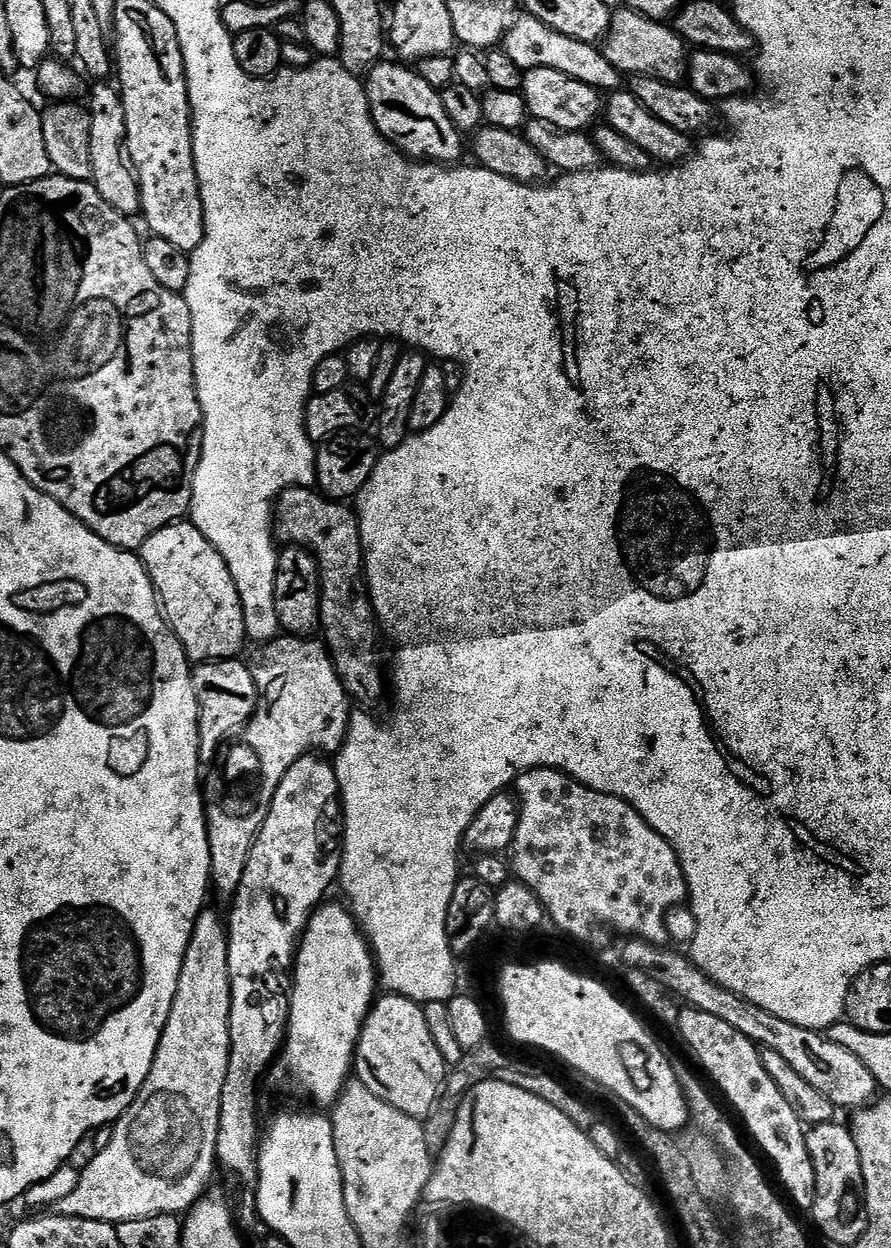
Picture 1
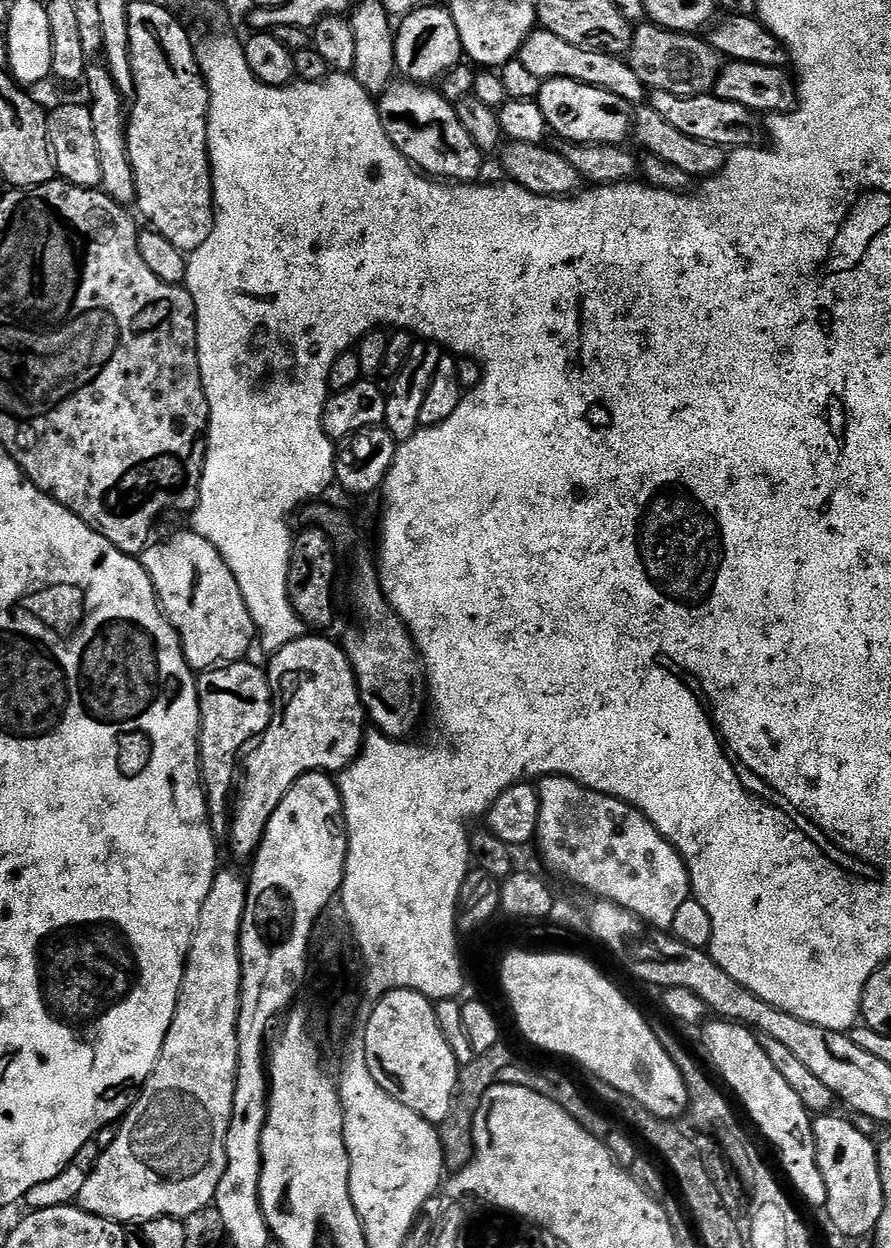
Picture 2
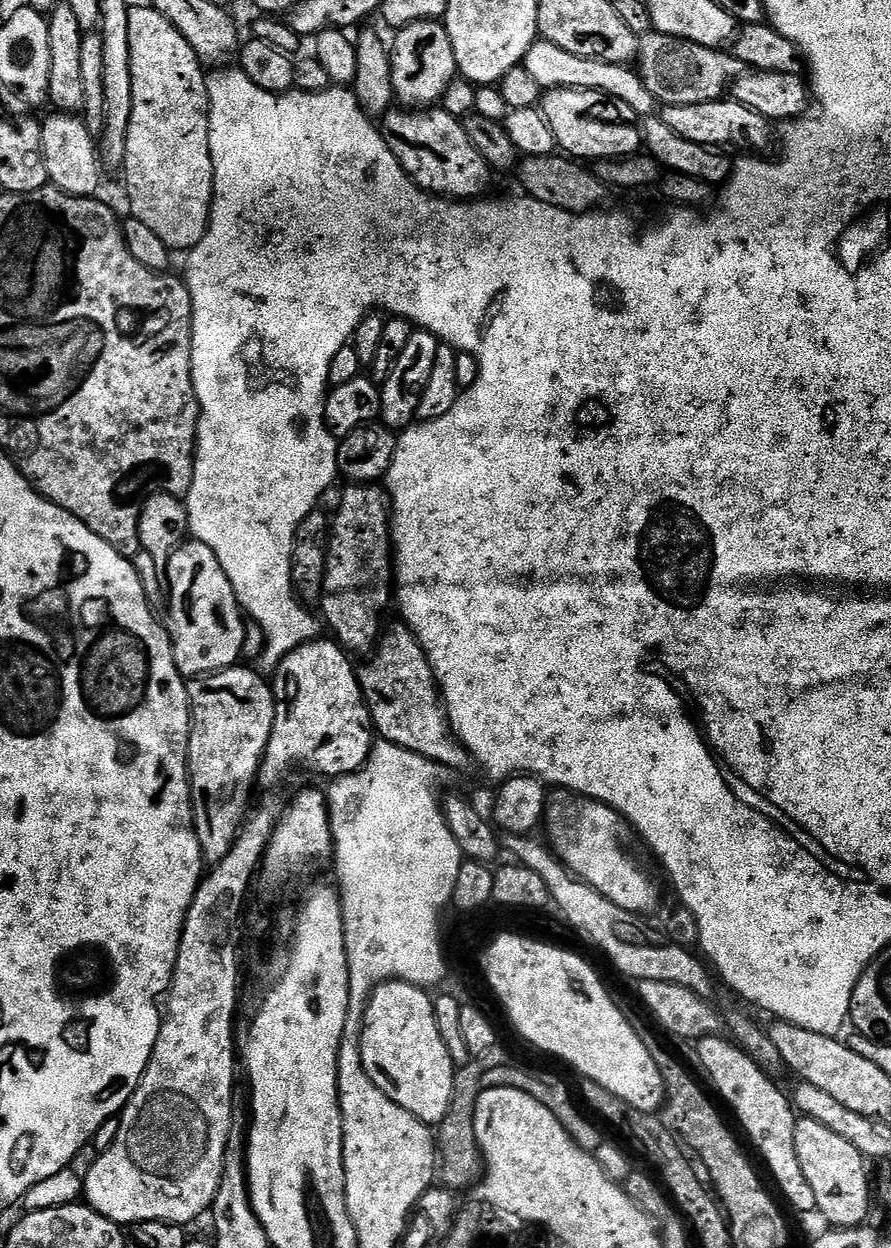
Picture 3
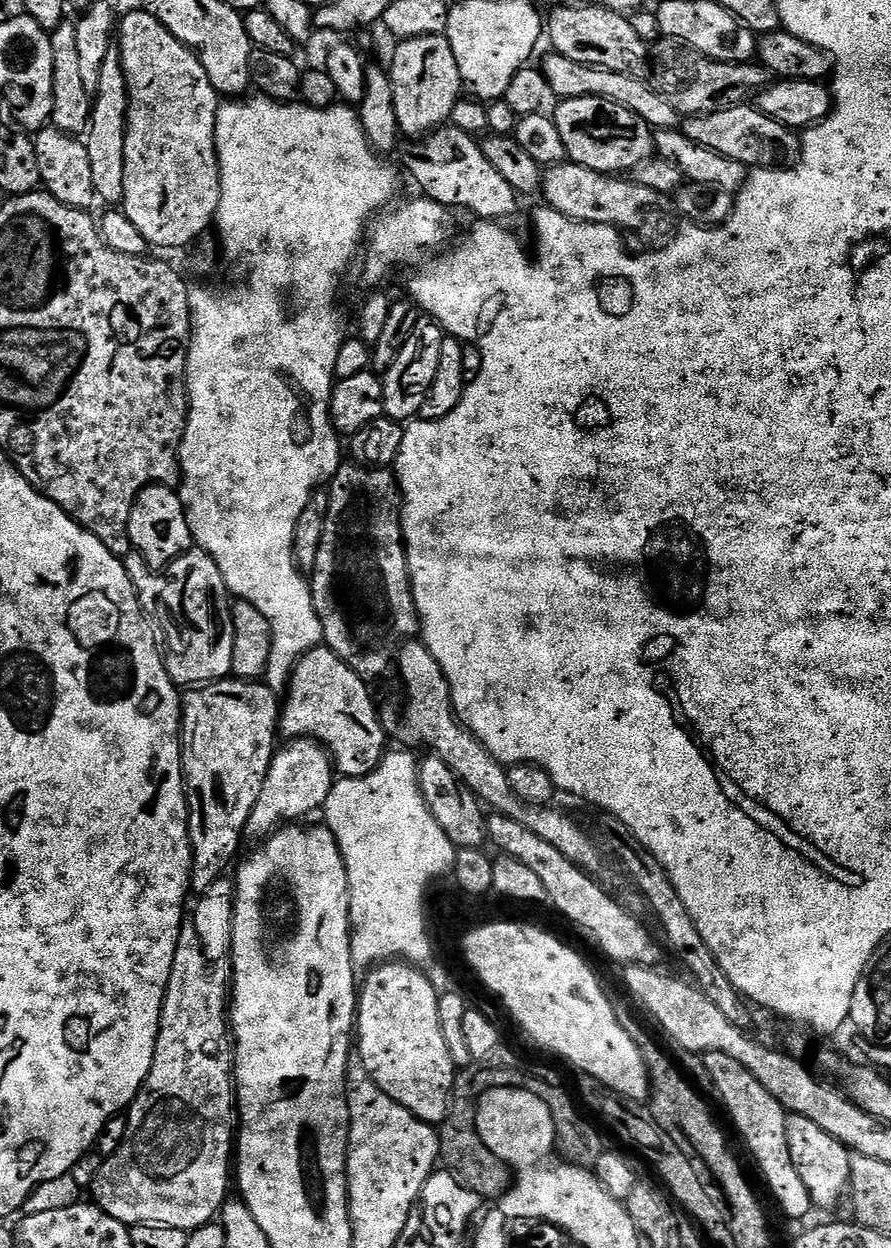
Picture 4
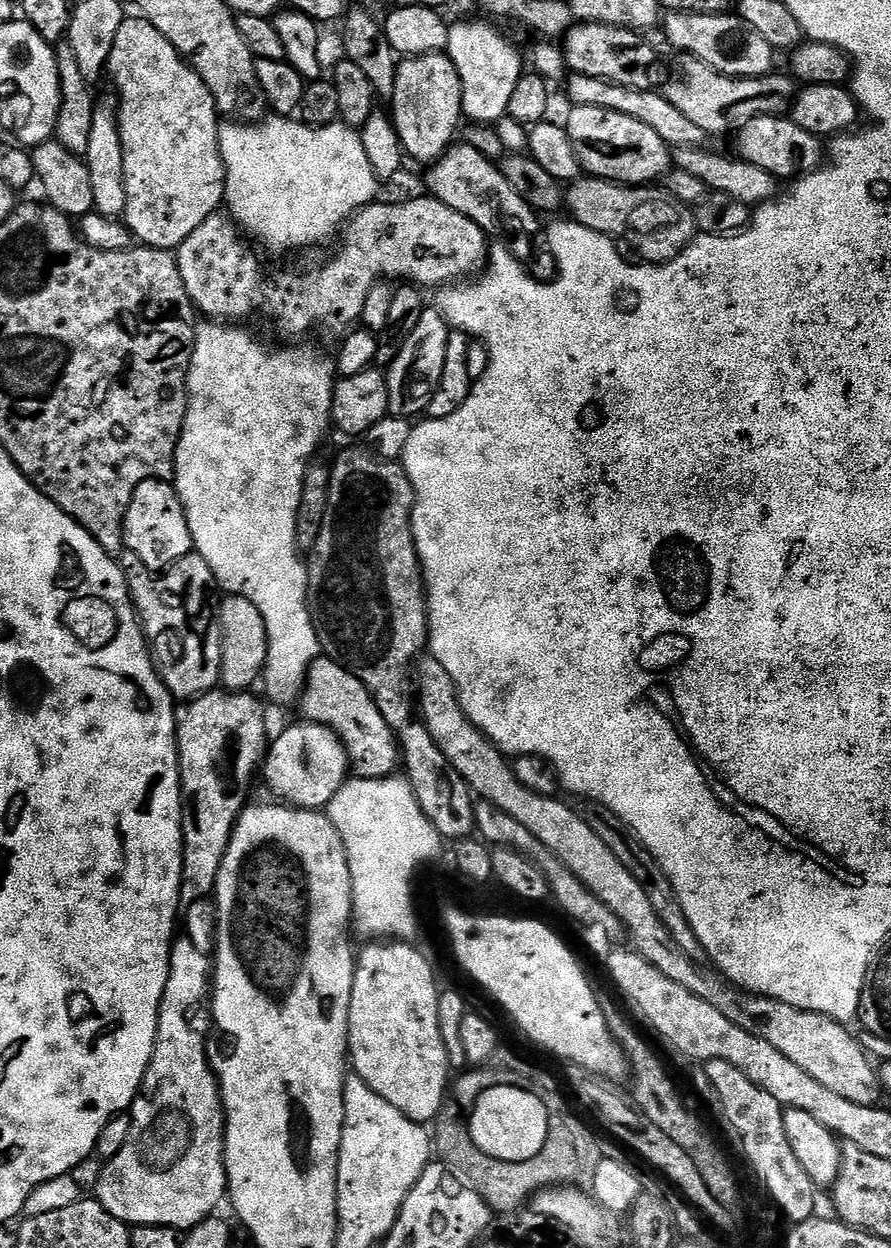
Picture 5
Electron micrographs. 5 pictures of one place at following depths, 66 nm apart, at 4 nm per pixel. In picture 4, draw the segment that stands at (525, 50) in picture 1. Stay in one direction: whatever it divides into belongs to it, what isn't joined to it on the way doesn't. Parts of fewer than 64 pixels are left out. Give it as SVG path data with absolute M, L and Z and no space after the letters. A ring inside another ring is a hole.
M549 55L545 58L544 64L542 63L542 71L553 97L569 100L583 96L604 96L607 100L618 102L634 114L638 114L638 118L642 118L654 130L675 129L677 127L678 113L676 108L670 106L666 97L659 96L651 83L635 80L633 77L628 77L622 73L608 72L605 68L580 65L578 62L570 61L565 56Z

